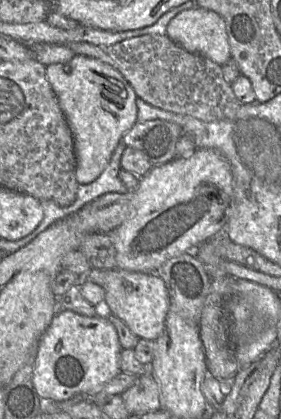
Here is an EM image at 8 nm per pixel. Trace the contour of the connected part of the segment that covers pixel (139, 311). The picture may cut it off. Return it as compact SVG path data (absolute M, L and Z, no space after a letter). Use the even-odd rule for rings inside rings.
M92 268L86 279L105 290L105 301L111 312L122 319L139 338L155 340L161 334L170 310L170 298L166 284L158 274L118 268Z

